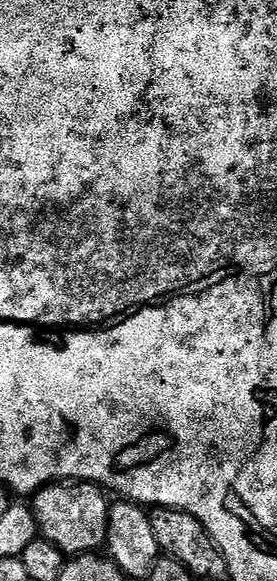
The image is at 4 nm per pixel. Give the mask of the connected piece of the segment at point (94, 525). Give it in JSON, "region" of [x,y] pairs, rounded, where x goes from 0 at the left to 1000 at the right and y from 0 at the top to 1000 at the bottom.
{"region":[[[238,826],[155,836],[112,857],[112,876],[144,924],[199,936],[242,957],[329,954],[383,938],[401,857],[375,836]]]}

